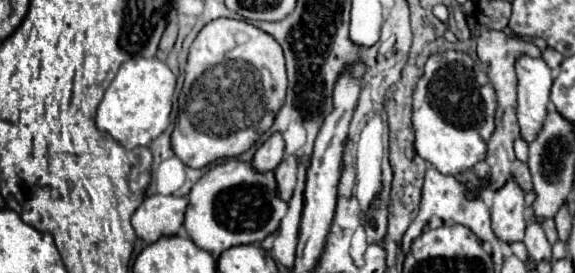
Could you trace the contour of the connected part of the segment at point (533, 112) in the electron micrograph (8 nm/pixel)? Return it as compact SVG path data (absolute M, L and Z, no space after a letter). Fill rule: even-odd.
M521 54L515 60L515 72L519 80L517 118L521 126L521 136L523 140L531 142L541 130L541 124L547 114L549 92L553 84L551 70L543 58L531 58Z

